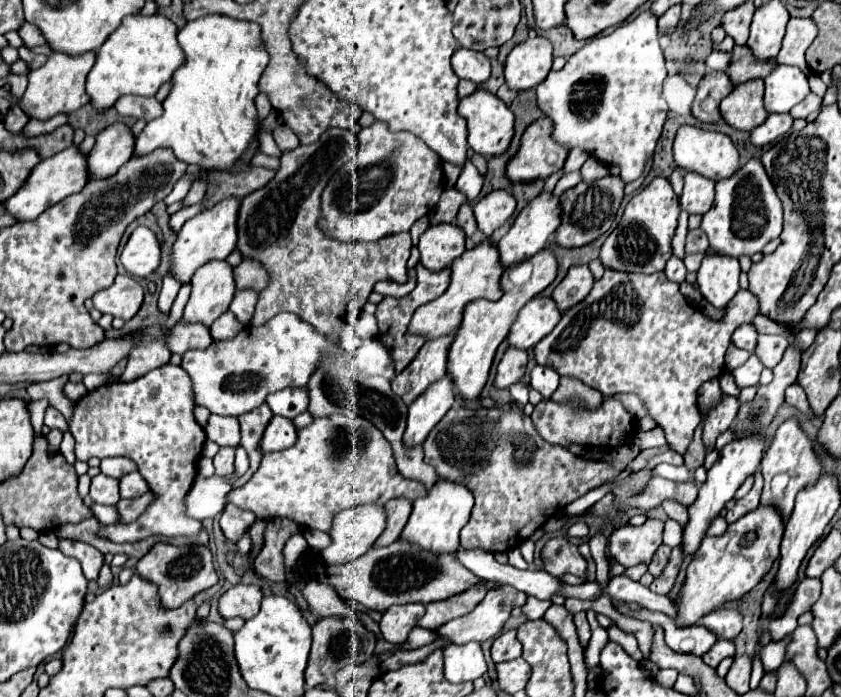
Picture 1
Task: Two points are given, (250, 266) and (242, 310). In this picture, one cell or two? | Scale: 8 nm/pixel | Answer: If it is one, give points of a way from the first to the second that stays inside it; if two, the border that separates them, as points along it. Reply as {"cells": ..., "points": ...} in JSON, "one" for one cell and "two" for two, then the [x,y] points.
{"cells":"two","points":[[236,292],[243,292],[244,290],[253,290],[259,292]]}

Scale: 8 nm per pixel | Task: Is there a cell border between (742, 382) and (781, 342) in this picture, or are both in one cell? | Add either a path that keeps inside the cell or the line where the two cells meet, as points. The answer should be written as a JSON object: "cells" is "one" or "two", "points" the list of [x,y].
{"cells":"two","points":[[752,353],[755,353],[755,355],[758,357],[758,360],[760,361],[760,364],[763,364],[764,368]]}

